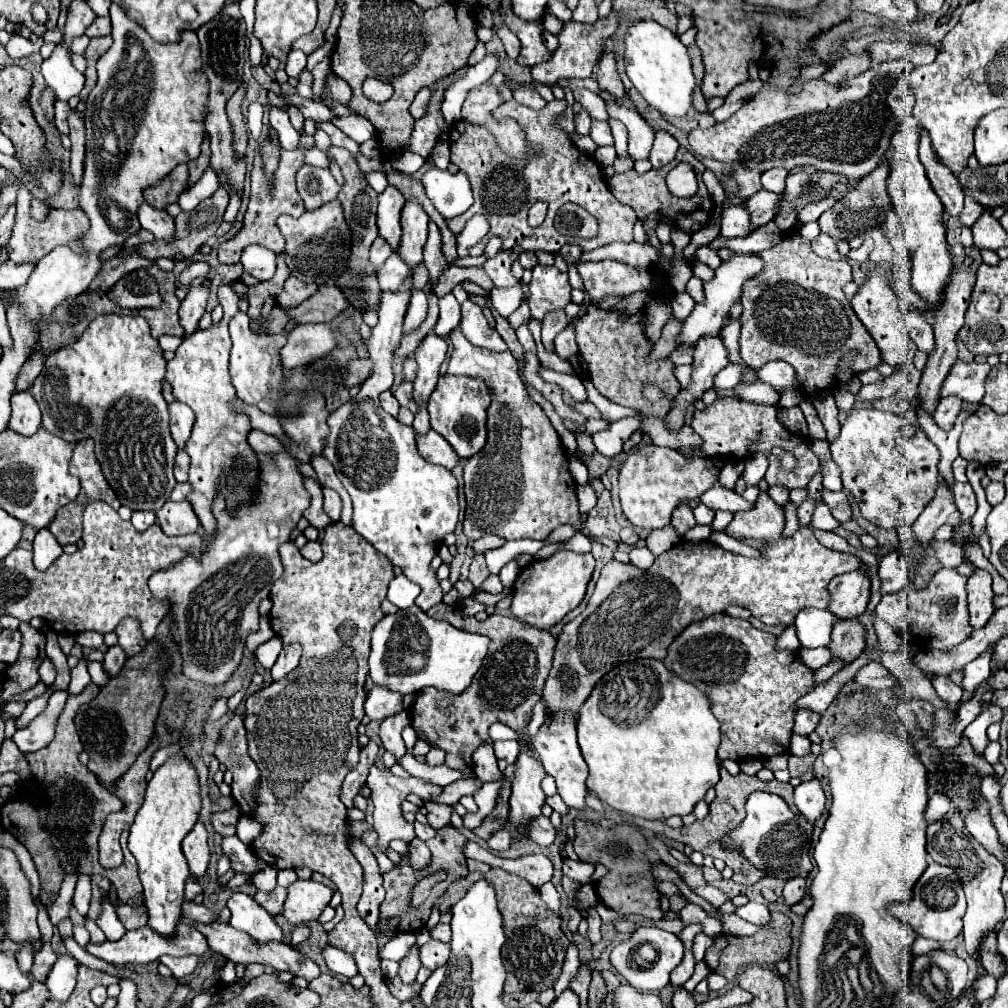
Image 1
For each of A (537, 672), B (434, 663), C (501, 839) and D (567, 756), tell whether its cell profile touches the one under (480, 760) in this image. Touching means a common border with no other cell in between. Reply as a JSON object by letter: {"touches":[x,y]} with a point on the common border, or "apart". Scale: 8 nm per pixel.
{"A":{"touches":[472,755]},"B":"apart","C":"apart","D":"apart"}

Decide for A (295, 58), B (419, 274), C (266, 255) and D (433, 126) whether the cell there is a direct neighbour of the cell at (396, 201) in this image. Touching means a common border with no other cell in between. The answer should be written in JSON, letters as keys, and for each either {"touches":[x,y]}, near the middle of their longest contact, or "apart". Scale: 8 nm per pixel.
{"A":"apart","B":"apart","C":"apart","D":"apart"}

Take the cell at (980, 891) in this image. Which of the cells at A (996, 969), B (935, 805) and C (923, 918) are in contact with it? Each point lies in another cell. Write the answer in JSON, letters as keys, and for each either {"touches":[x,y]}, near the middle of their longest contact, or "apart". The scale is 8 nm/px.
{"A":{"touches":[979,942]},"B":{"touches":[940,818]},"C":{"touches":[962,888]}}

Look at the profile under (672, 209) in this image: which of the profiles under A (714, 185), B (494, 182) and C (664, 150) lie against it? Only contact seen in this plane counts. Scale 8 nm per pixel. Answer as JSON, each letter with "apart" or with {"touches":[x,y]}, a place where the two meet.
{"A":{"touches":[707,188]},"B":{"touches":[620,201]},"C":{"touches":[669,162]}}

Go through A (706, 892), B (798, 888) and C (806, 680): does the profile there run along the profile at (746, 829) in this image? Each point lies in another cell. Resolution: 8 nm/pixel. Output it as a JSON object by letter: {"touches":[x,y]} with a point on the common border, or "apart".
{"A":"apart","B":{"touches":[794,876]},"C":"apart"}

